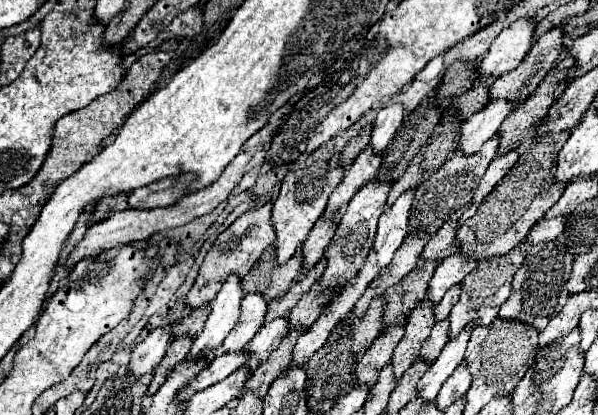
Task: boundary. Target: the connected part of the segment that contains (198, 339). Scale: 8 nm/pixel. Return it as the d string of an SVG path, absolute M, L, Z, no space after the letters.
M230 275L226 283L222 285L218 297L210 303L212 313L204 325L204 331L194 337L192 349L188 353L188 361L196 357L208 357L212 359L216 353L216 347L222 345L226 335L234 329L238 317L240 317L240 301L244 297L242 281L238 275Z

